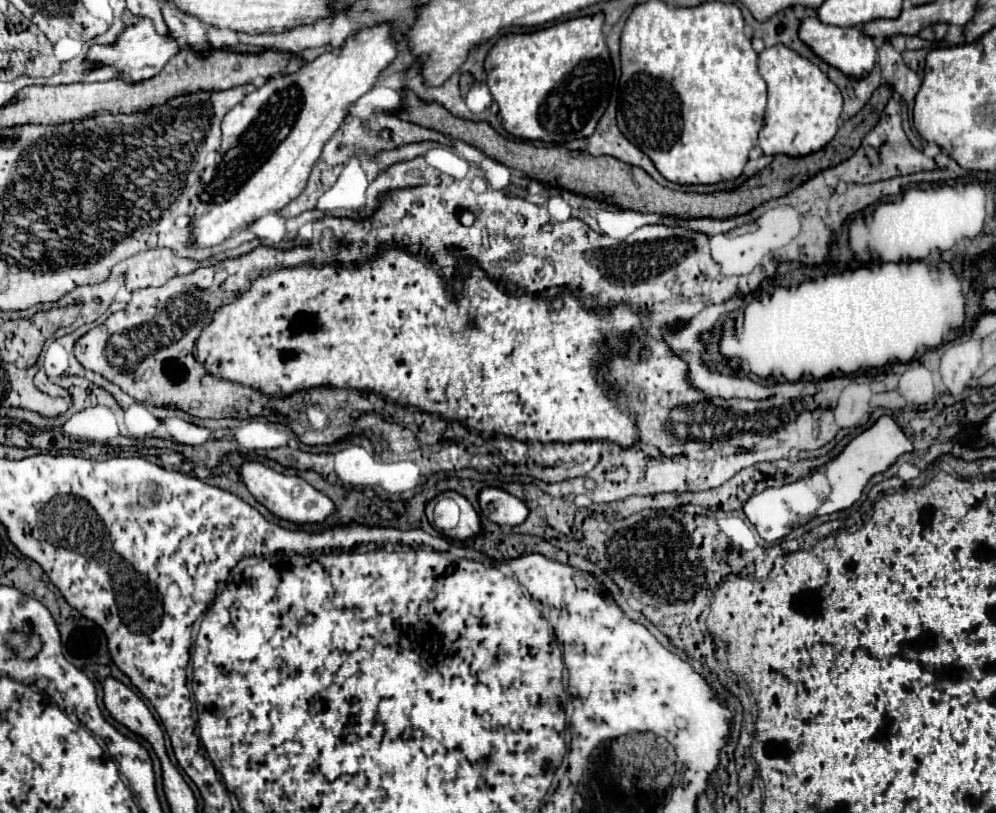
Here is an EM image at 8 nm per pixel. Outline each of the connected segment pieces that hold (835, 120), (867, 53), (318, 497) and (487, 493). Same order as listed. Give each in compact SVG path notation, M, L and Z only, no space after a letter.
M778 45L758 55L758 71L768 85L768 107L760 131L760 149L764 155L804 157L832 141L840 125L842 95L814 63Z
M808 17L800 23L798 37L802 39L802 43L806 43L814 51L814 55L824 59L828 65L840 69L848 77L866 77L876 63L874 41L870 37L862 35L856 27L846 27L846 29L834 27L834 25L822 23L818 17Z
M244 463L240 469L240 477L242 477L242 483L248 487L248 491L254 495L254 499L278 519L284 519L296 525L306 525L306 523L322 523L336 513L336 505L330 501L330 497L316 491L312 485L308 485L304 479L296 475L276 473L274 469L262 463Z
M496 487L482 489L480 507L482 507L484 517L488 517L490 521L498 525L508 525L508 527L522 525L530 513L528 507L520 499Z

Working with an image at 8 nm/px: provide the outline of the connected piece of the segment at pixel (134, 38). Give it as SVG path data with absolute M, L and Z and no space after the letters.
M140 19L132 27L126 27L112 45L92 45L86 53L86 61L92 63L94 67L114 69L118 77L126 83L140 83L158 75L162 67L168 63L168 59L178 51L182 51L182 47L174 37L162 39L162 35L154 31L154 25L148 19Z

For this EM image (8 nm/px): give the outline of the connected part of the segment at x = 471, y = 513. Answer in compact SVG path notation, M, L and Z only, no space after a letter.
M446 491L446 495L438 495L438 499L442 497L450 497L458 503L460 507L460 523L450 529L450 531L444 531L446 537L454 539L454 541L468 541L472 537L478 537L484 533L484 527L482 527L482 521L478 517L478 513L474 511L474 507L468 503L468 499L464 499L462 495L454 493L454 491Z

